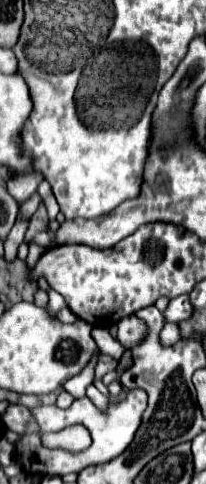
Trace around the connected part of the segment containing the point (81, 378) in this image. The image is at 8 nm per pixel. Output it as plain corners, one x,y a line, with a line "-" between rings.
91,361
91,365
87,365
87,369
83,369
81,373
77,373
75,377
67,379
67,383
63,383
63,389
65,389
69,395
73,395
75,399
83,397
83,395
85,395
85,389
93,383
95,365
97,365
97,361

